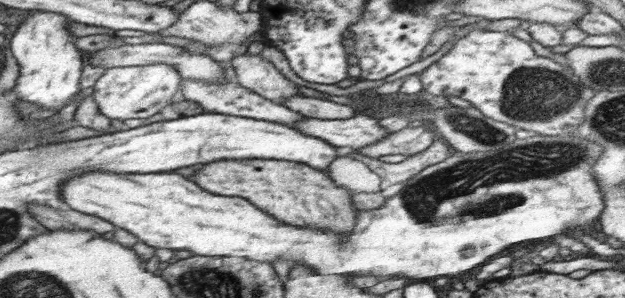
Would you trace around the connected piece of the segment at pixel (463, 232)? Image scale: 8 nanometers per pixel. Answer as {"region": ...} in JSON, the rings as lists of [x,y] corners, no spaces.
{"region":[[[570,132],[562,135],[550,136],[540,135],[532,136],[527,139],[516,139],[510,142],[504,152],[465,152],[452,151],[452,154],[446,161],[439,164],[434,164],[422,172],[416,174],[410,180],[402,184],[402,190],[394,197],[385,199],[385,203],[376,210],[366,210],[366,212],[358,212],[358,228],[354,228],[354,232],[346,238],[340,238],[338,234],[332,232],[320,232],[320,230],[310,230],[310,228],[296,228],[296,226],[286,226],[278,220],[274,220],[272,216],[268,216],[266,212],[258,210],[257,205],[250,204],[248,200],[242,200],[239,196],[218,196],[218,194],[210,194],[206,190],[202,190],[198,184],[194,184],[192,180],[174,174],[166,173],[112,173],[112,172],[88,172],[75,176],[70,179],[64,186],[65,201],[70,204],[71,208],[80,212],[97,216],[113,222],[117,227],[130,230],[132,234],[140,236],[142,242],[146,242],[148,246],[154,248],[168,248],[168,250],[192,250],[198,256],[220,256],[220,257],[242,257],[250,258],[250,260],[258,260],[258,262],[272,262],[276,258],[286,258],[292,262],[304,262],[306,266],[312,266],[316,272],[322,274],[356,274],[356,276],[408,276],[412,281],[434,280],[436,276],[452,276],[457,277],[462,272],[468,272],[472,268],[482,266],[492,254],[496,256],[498,252],[514,246],[514,244],[522,244],[522,242],[530,242],[530,240],[542,240],[542,238],[552,238],[558,234],[564,234],[566,230],[583,230],[588,232],[594,226],[596,220],[600,220],[602,212],[605,210],[604,191],[602,191],[600,181],[597,180],[597,174],[594,174],[594,162],[598,160],[598,156],[602,156],[601,144],[590,142],[580,138],[577,134]]]}

